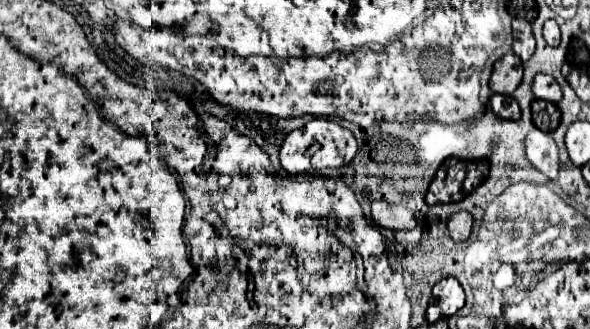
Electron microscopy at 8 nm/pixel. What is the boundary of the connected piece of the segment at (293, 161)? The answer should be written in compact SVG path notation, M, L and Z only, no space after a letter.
M316 118L308 122L304 128L292 130L280 148L280 164L288 174L300 174L306 170L320 170L320 168L342 168L348 166L358 152L358 144L354 134L348 128L342 128L340 124Z

